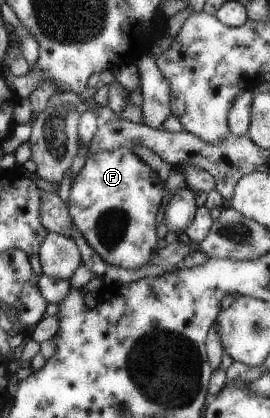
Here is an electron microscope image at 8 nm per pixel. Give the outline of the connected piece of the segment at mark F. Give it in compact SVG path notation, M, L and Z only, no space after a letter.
M131 149L95 152L71 180L66 204L71 222L105 263L122 269L140 268L157 252L155 214L163 200L163 184Z

